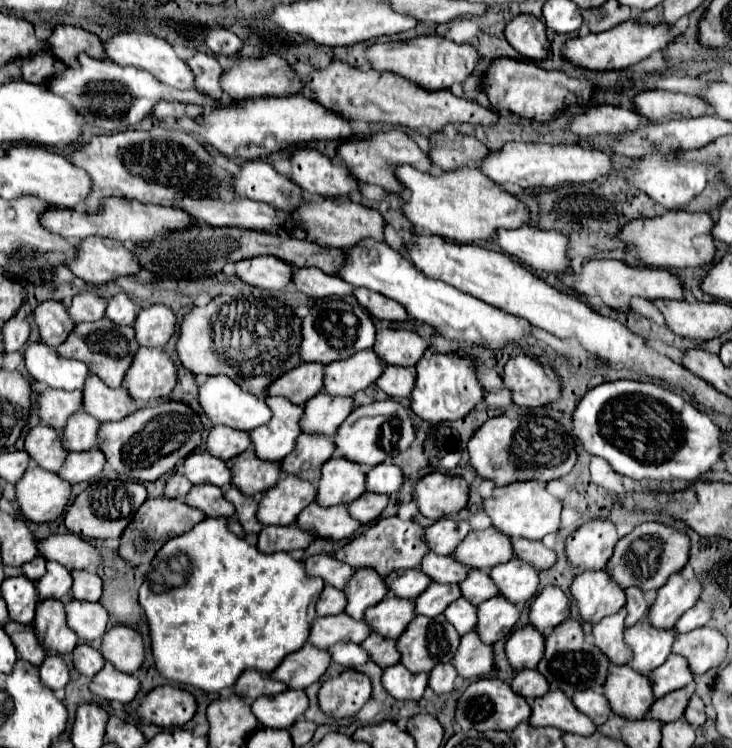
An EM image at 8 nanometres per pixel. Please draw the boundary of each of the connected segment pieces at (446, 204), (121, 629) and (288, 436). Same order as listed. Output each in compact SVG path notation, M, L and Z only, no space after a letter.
M402 164L392 166L392 172L404 190L410 192L402 204L402 212L416 230L430 232L452 242L470 244L472 240L486 240L496 236L496 230L500 228L518 228L528 222L526 206L496 186L492 180L488 180L474 166L430 174Z
M114 626L104 634L100 652L116 670L134 674L144 664L142 634L130 626Z
M268 396L266 404L272 406L274 416L266 426L250 432L252 446L260 458L280 462L296 448L296 440L302 434L300 418L304 414L304 406L292 404L282 396Z

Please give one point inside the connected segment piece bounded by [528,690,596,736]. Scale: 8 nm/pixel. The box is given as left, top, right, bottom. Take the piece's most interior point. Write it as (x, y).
(555, 709)

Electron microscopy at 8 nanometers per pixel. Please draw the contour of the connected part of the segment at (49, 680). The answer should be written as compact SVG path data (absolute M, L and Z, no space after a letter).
M50 654L50 656L46 656L46 660L40 666L40 678L48 688L60 690L70 680L70 668L60 654L56 654L56 656Z

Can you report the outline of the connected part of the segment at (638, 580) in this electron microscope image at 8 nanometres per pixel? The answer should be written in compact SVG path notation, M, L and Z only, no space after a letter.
M644 522L616 544L614 556L606 564L606 570L612 576L612 580L618 582L622 588L638 586L640 590L650 592L662 588L670 574L686 566L688 552L690 538L682 530L678 530L676 526L666 526L662 522Z

